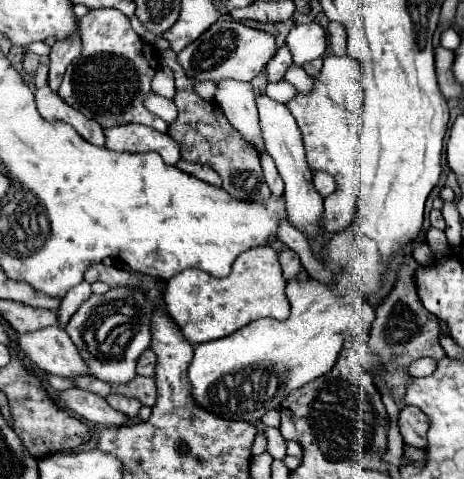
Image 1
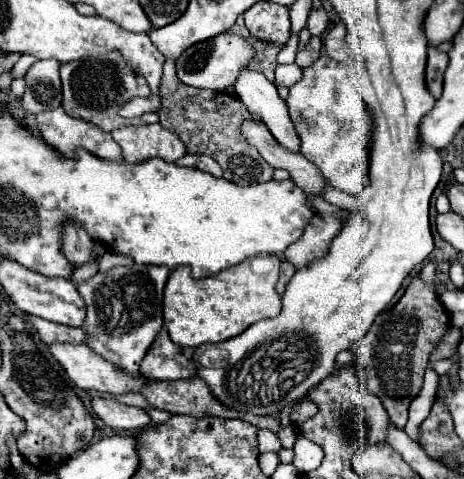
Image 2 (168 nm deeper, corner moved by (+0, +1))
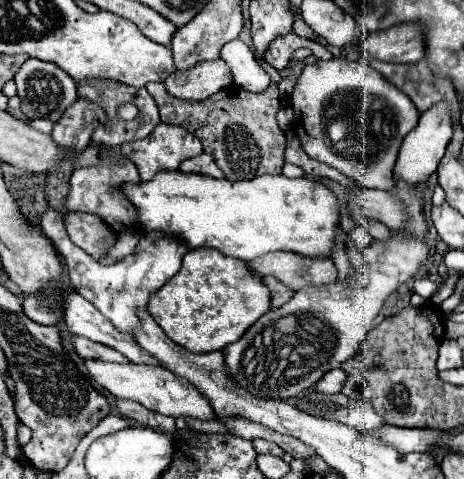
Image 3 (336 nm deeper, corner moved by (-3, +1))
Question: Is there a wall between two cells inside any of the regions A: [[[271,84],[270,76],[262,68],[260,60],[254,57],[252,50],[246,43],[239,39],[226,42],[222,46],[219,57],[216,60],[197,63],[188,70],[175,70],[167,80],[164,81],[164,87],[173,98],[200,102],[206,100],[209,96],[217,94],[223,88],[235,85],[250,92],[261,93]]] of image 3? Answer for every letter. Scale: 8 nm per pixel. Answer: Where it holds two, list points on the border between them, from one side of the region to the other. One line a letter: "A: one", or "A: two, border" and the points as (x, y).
A: two, border (219, 56), (228, 67), (233, 84)

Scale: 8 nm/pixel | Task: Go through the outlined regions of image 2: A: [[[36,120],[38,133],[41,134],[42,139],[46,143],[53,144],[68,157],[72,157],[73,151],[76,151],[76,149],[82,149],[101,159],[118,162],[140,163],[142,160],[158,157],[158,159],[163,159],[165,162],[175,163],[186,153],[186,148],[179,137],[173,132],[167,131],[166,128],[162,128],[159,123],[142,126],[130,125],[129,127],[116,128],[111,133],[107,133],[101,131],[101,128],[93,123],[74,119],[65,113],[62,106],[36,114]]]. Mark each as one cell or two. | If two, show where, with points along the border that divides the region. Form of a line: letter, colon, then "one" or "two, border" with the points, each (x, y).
A: two, border (111, 133), (110, 136), (120, 148), (123, 160)

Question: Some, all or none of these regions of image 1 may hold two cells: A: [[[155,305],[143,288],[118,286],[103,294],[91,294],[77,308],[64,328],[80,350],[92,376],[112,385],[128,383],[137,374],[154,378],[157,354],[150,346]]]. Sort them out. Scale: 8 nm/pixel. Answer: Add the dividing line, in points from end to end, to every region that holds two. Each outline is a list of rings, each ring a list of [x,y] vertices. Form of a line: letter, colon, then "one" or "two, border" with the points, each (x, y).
A: two, border (149, 348), (137, 359), (135, 367), (137, 373)

